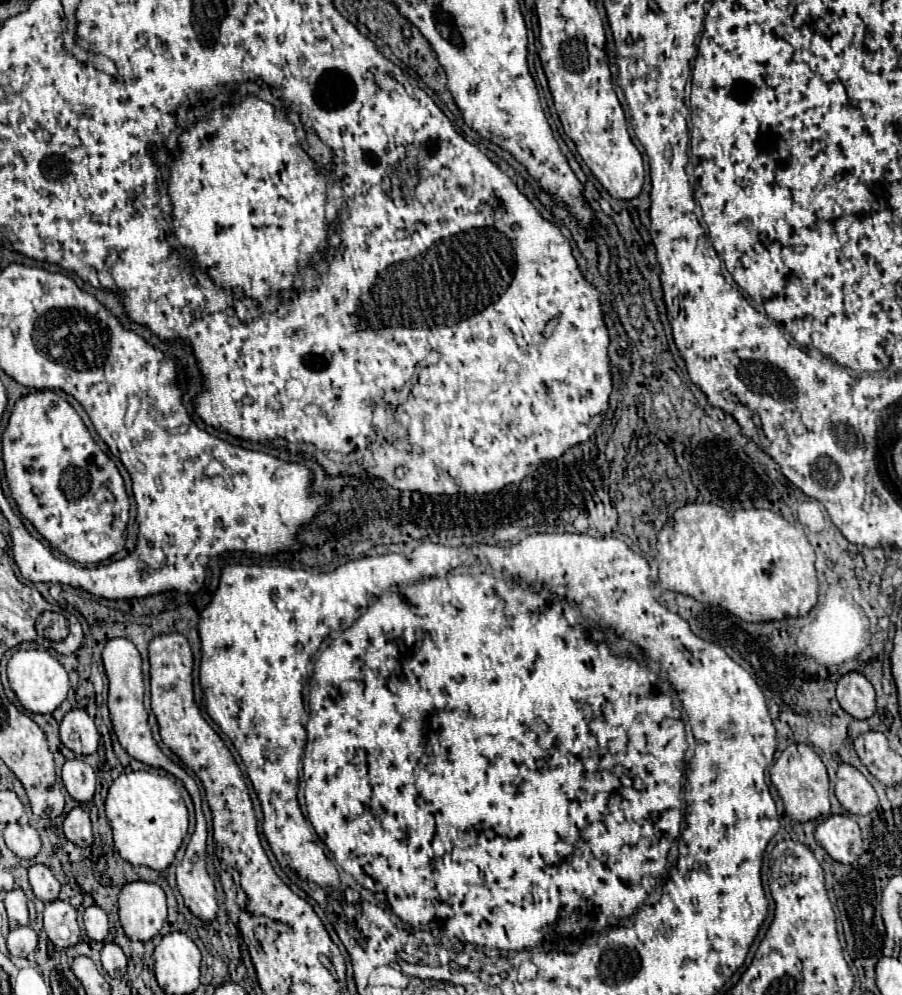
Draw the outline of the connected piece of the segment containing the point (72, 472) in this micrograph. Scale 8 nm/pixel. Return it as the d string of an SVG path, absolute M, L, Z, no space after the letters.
M36 391L20 397L2 437L2 455L10 493L18 503L20 513L54 549L74 563L100 563L124 549L130 503L122 475L114 461L100 451L80 415L66 399L54 391Z

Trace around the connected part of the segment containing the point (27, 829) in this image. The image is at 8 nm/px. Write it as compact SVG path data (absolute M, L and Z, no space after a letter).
M10 823L4 829L4 841L18 857L32 859L38 855L42 841L38 831L30 823Z

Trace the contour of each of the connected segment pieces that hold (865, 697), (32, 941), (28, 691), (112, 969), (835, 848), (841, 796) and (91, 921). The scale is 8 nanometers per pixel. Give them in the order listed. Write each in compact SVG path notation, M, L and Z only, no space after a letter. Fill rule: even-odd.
M846 673L836 687L840 707L854 719L868 719L876 711L874 687L862 673Z
M16 927L16 929L12 929L8 933L6 943L8 943L10 955L26 957L26 955L30 955L36 949L38 935L36 935L36 931L32 927Z
M44 649L16 651L8 661L8 681L22 707L32 713L52 713L66 699L70 687L68 673L62 663Z
M106 943L104 945L104 949L100 953L100 961L102 961L104 971L110 977L118 979L118 977L122 977L126 973L126 955L116 943Z
M830 815L816 827L816 841L838 863L854 863L862 855L858 823L846 815Z
M842 763L836 771L836 785L834 793L840 801L840 805L854 815L866 815L872 813L878 805L878 797L874 787L866 781L866 777L854 769L852 765Z
M92 905L84 911L84 927L90 939L94 941L104 941L108 935L108 917L104 913L104 909L100 909L98 905Z

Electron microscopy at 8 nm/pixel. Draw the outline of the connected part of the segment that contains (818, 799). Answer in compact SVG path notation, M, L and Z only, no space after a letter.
M792 743L782 755L776 759L776 763L770 769L770 781L774 781L774 787L778 795L784 801L786 813L800 823L812 821L822 811L830 811L830 799L828 799L828 773L822 763L822 759L814 753L810 745L804 743Z

